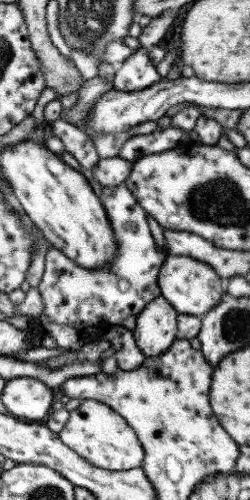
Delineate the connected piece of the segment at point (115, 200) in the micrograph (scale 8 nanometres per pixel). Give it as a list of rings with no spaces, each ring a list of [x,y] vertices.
[[[125,182],[115,185],[113,193],[102,200],[117,239],[118,253],[115,259],[100,269],[86,269],[50,244],[45,255],[44,274],[37,287],[44,300],[42,316],[47,317],[48,321],[76,329],[86,344],[98,342],[99,338],[105,339],[108,326],[120,325],[130,316],[137,317],[150,301],[161,295],[157,279],[168,255],[165,248],[160,249],[156,246],[148,228],[146,210],[137,202]]]

